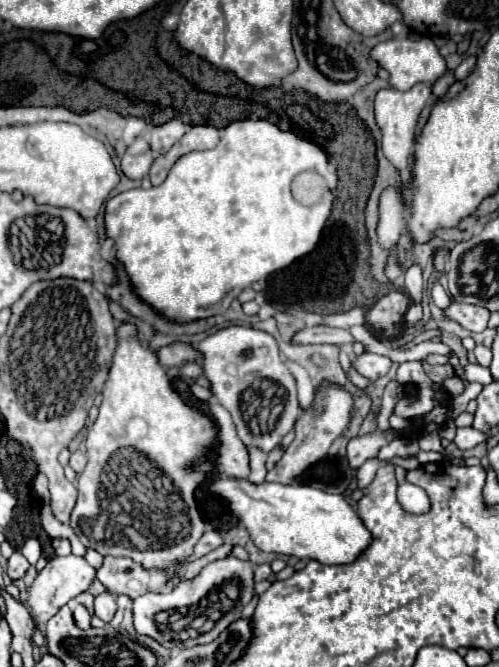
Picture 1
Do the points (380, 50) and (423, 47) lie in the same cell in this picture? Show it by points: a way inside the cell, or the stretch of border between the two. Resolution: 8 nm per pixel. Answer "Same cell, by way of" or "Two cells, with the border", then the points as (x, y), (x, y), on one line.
Same cell, by way of (417, 59)

